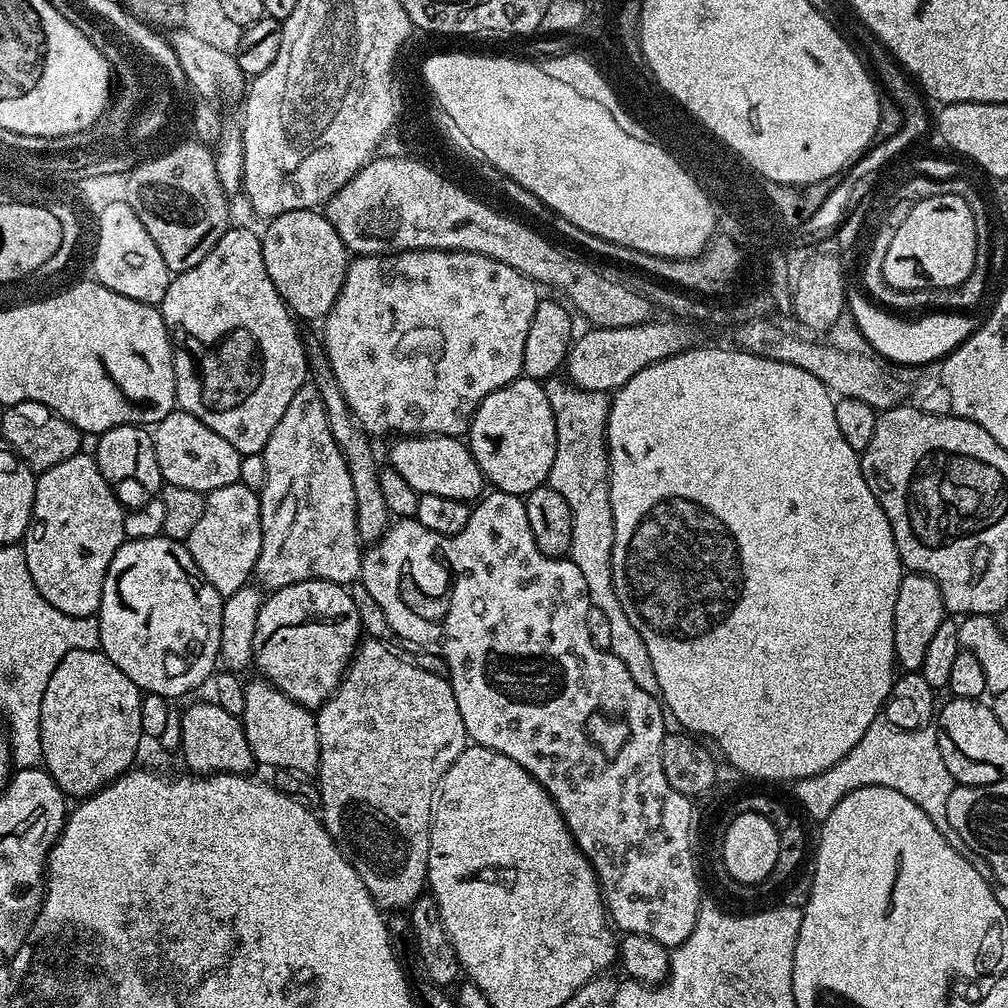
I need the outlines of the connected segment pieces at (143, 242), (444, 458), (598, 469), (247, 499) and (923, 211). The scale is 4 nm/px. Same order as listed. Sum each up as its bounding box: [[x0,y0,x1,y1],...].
[[98,200,170,306],[390,436,486,502],[544,378,659,693],[186,482,262,597],[882,191,978,292]]

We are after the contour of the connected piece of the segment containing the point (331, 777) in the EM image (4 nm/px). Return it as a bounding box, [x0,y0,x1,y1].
[315,639,469,909]

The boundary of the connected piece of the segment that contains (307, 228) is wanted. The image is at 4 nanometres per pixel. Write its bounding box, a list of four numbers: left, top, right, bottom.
[262,208,350,321]

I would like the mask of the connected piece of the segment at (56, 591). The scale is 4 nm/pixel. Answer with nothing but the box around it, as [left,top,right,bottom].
[22,455,126,616]

